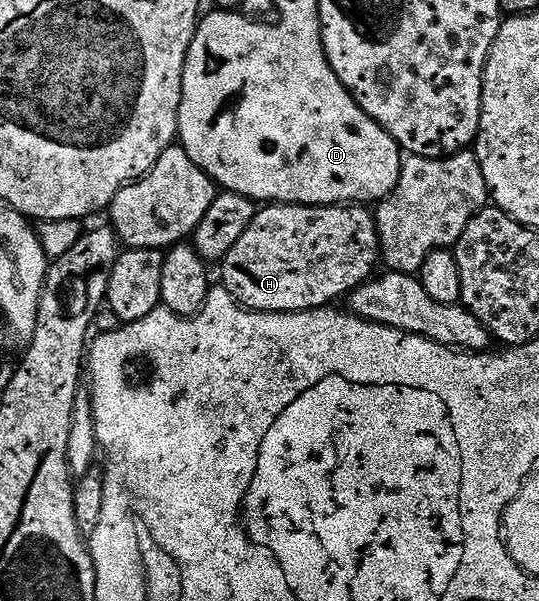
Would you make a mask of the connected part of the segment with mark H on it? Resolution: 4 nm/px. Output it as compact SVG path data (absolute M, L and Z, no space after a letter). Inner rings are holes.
M268 203L257 212L256 217L250 223L250 233L244 233L231 251L229 251L230 261L222 261L222 271L224 278L222 284L230 291L230 295L239 305L258 313L305 313L308 309L322 309L336 303L336 300L363 285L377 272L376 261L381 260L380 233L376 229L376 219L371 208L360 203L348 203L345 205L330 205L327 207L313 207L311 205L294 205L291 203Z

